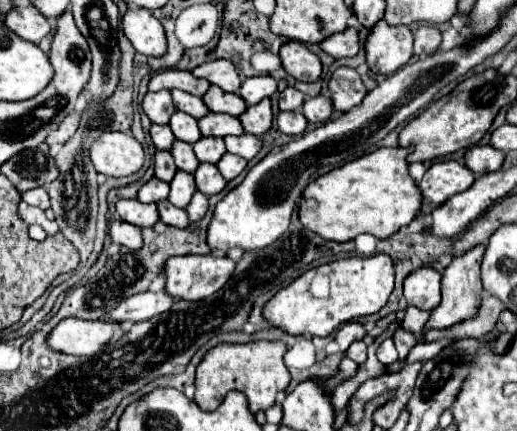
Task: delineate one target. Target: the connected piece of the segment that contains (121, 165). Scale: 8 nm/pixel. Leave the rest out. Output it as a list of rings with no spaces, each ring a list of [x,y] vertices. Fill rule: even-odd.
[[[103,132],[89,148],[91,162],[105,176],[135,174],[145,160],[143,146],[129,132]]]

